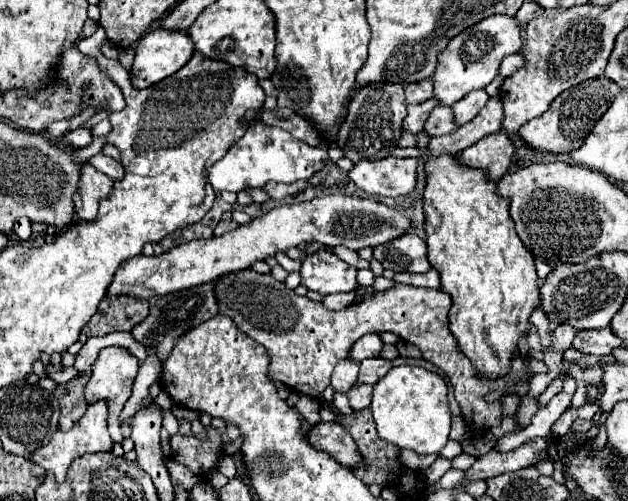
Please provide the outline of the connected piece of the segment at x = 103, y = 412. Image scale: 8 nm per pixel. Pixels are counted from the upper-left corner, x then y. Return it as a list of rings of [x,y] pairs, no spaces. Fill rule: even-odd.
[[[96,401],[96,403],[88,405],[88,409],[86,409],[86,413],[82,415],[82,419],[80,419],[70,431],[66,431],[66,433],[58,431],[58,433],[50,439],[48,445],[36,449],[36,451],[32,453],[32,461],[38,463],[40,467],[44,467],[46,471],[54,471],[56,481],[62,483],[62,481],[66,479],[66,471],[68,471],[68,467],[70,467],[70,463],[72,463],[74,459],[82,457],[84,453],[112,451],[112,447],[114,447],[114,441],[112,441],[112,437],[110,437],[110,433],[108,433],[108,407],[106,407],[106,403]]]

